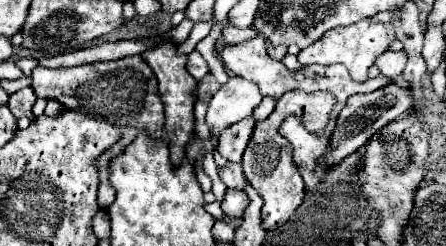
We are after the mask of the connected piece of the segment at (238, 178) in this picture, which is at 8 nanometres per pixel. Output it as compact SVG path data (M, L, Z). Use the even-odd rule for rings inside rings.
M227 164L219 170L219 176L221 180L225 182L227 188L237 188L237 190L245 190L245 186L249 184L245 174L243 174L243 168L241 164Z

